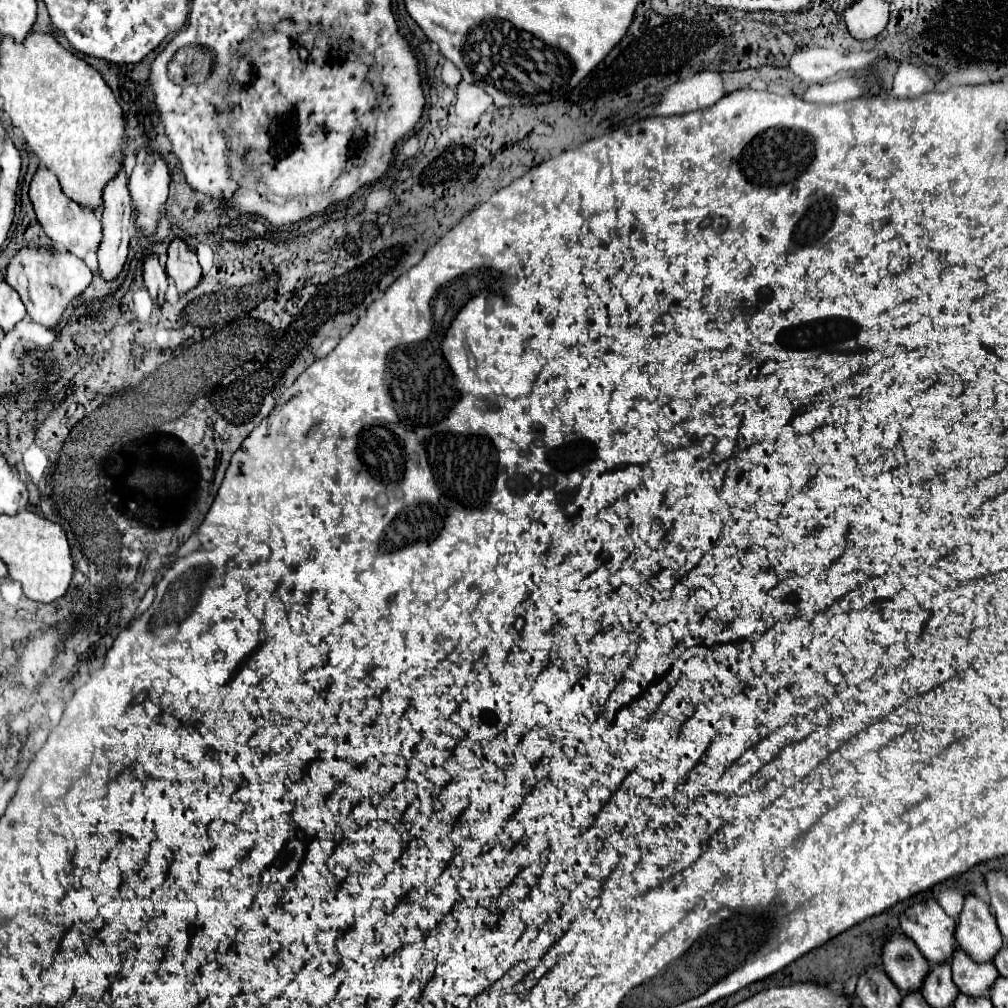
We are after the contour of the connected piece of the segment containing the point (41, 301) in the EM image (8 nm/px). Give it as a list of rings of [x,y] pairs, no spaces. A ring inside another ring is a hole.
[[[22,250],[16,258],[12,258],[6,282],[20,294],[28,316],[34,322],[46,328],[56,328],[70,302],[90,286],[92,272],[80,258],[62,250],[54,250],[52,254],[48,254],[48,250]]]

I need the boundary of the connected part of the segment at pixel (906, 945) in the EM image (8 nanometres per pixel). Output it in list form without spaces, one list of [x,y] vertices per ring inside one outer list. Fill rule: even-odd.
[[[896,934],[890,938],[890,942],[886,942],[882,960],[886,974],[902,994],[918,992],[930,972],[930,962],[904,934]]]

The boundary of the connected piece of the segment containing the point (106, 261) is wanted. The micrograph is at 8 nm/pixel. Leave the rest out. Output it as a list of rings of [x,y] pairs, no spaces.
[[[124,170],[120,176],[116,176],[112,182],[108,182],[102,198],[104,198],[104,212],[102,212],[100,220],[102,220],[102,228],[104,228],[104,242],[98,248],[98,270],[100,270],[100,276],[106,282],[110,282],[124,270],[124,264],[128,258],[128,244],[130,244],[128,228],[132,224],[132,206],[130,206],[130,192],[128,192],[128,180],[126,180]]]

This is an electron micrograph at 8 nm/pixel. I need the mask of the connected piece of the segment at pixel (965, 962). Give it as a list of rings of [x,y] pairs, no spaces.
[[[960,950],[960,954],[952,958],[952,976],[962,994],[982,998],[982,996],[988,996],[992,984],[1000,974],[994,964],[976,966],[976,962],[972,962],[972,958],[968,958]]]

